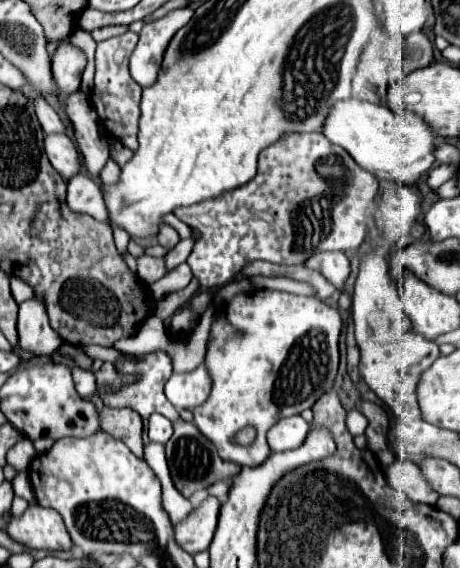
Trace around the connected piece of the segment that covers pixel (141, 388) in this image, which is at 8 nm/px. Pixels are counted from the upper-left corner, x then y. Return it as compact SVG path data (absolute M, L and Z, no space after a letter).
M151 352L151 354L143 354L141 362L121 362L117 364L117 370L123 374L141 374L141 380L137 384L131 384L127 388L123 388L117 394L103 394L103 402L109 408L133 408L141 418L149 418L153 412L159 412L163 416L167 416L171 422L175 422L179 418L177 408L165 398L163 386L171 376L171 360L167 352Z

